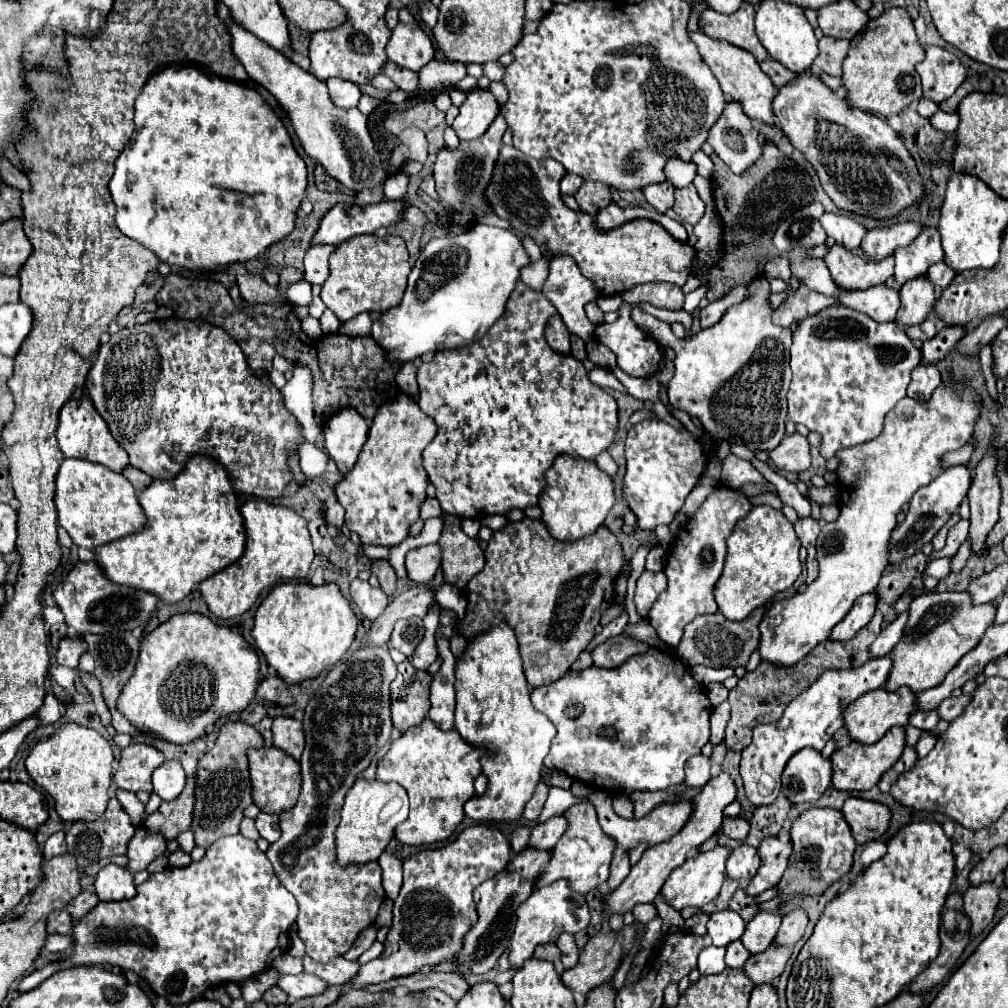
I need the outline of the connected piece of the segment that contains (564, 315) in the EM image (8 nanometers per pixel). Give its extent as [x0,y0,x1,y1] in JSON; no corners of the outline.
[543,255,599,343]

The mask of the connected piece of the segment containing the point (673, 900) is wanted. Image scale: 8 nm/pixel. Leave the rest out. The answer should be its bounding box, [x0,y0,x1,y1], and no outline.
[661,845,731,911]

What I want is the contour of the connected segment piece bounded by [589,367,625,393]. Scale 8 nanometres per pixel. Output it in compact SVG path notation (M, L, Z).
M595 367L593 371L589 371L589 379L591 379L595 385L603 387L603 389L615 389L615 391L619 391L619 393L625 393L625 387L619 383L617 377L611 375L611 371L605 371L605 369Z

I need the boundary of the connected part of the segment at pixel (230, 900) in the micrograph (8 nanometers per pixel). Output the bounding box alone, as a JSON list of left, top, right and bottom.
[19,835,297,1005]

